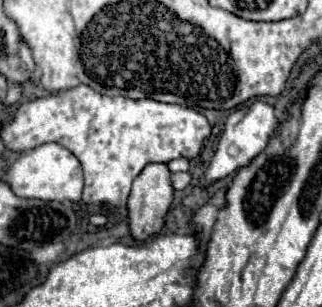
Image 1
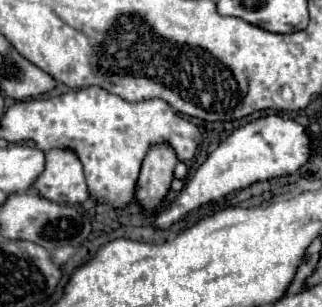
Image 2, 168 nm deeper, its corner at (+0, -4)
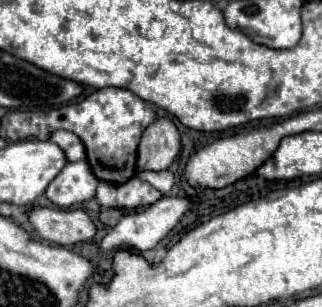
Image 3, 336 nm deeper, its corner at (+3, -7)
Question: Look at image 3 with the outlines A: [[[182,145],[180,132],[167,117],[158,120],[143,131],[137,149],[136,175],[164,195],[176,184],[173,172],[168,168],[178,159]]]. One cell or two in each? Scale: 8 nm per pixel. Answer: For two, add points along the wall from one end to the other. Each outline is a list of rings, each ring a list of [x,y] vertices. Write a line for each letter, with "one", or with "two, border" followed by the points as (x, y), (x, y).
A: two, border (167, 170), (151, 170), (136, 171)

